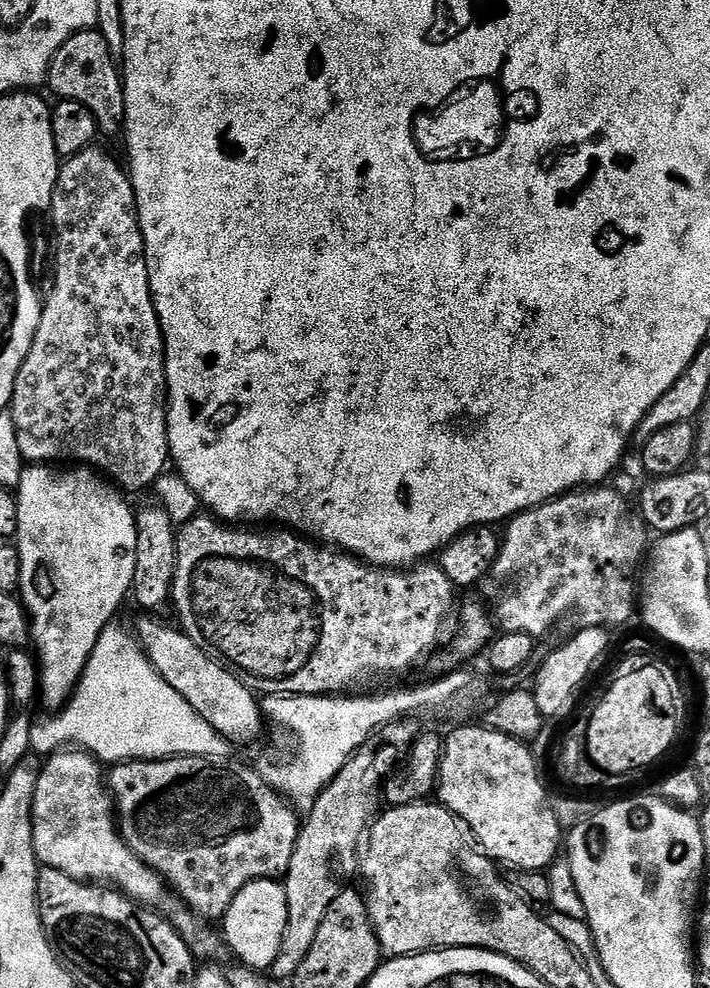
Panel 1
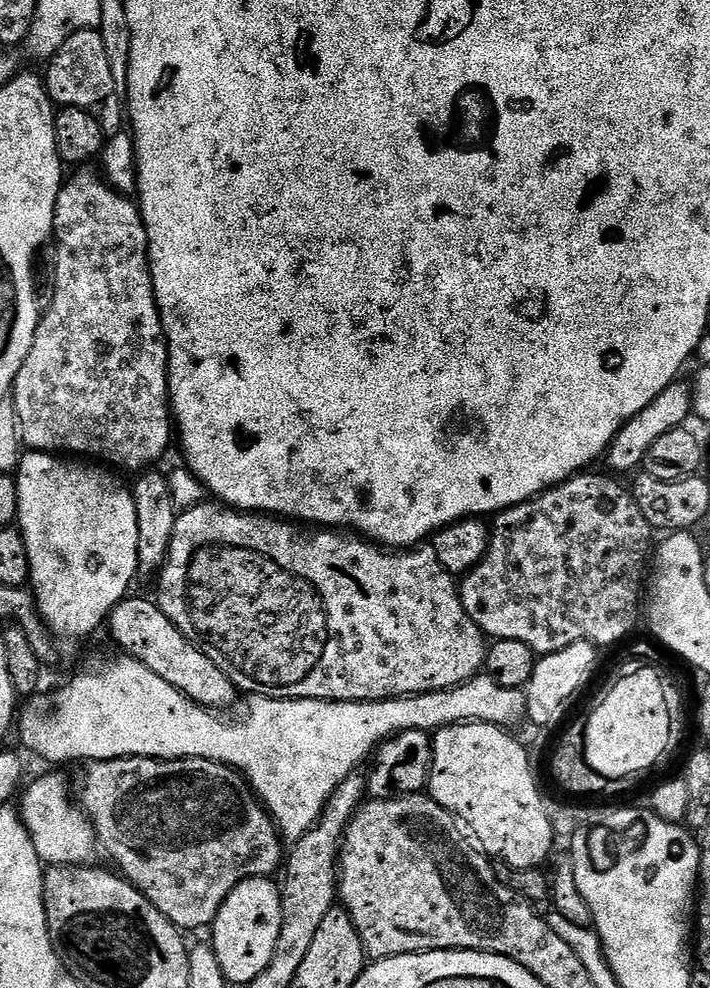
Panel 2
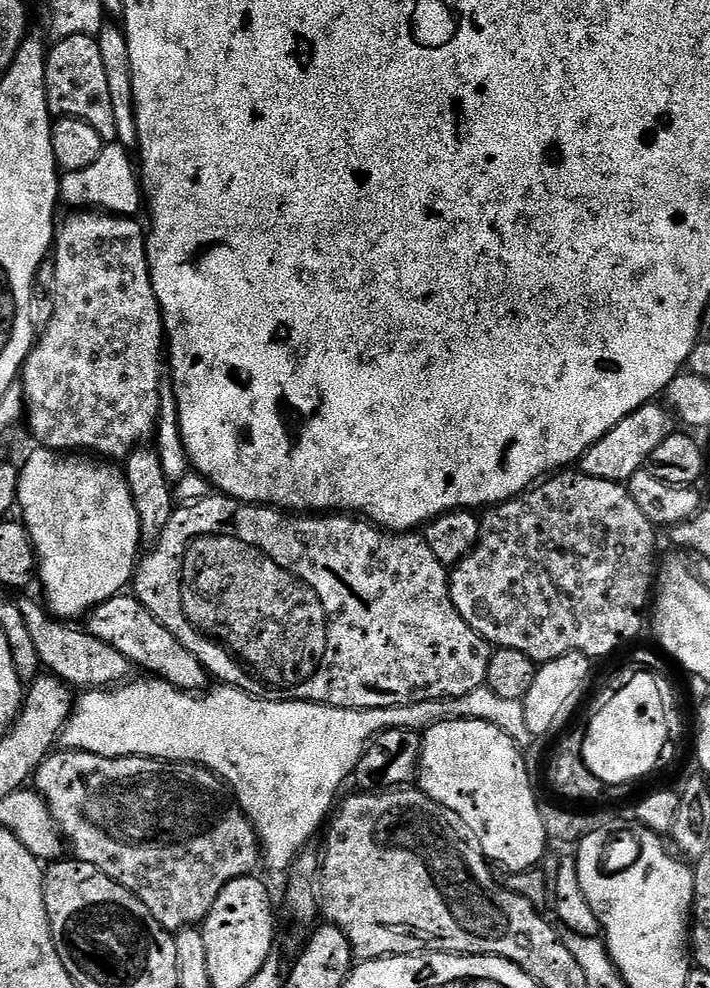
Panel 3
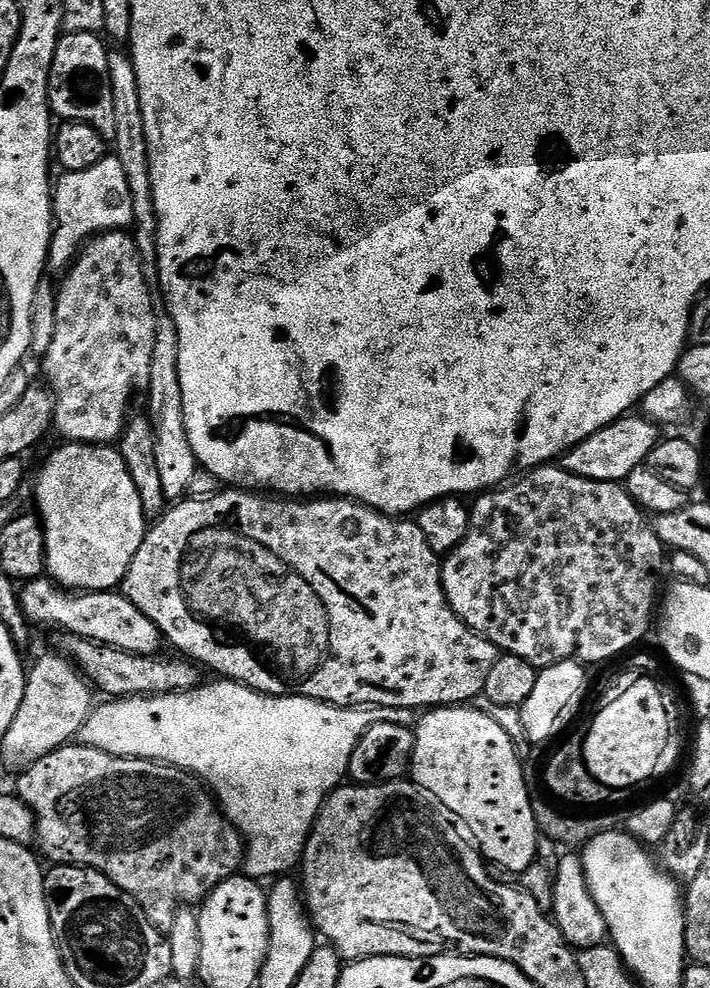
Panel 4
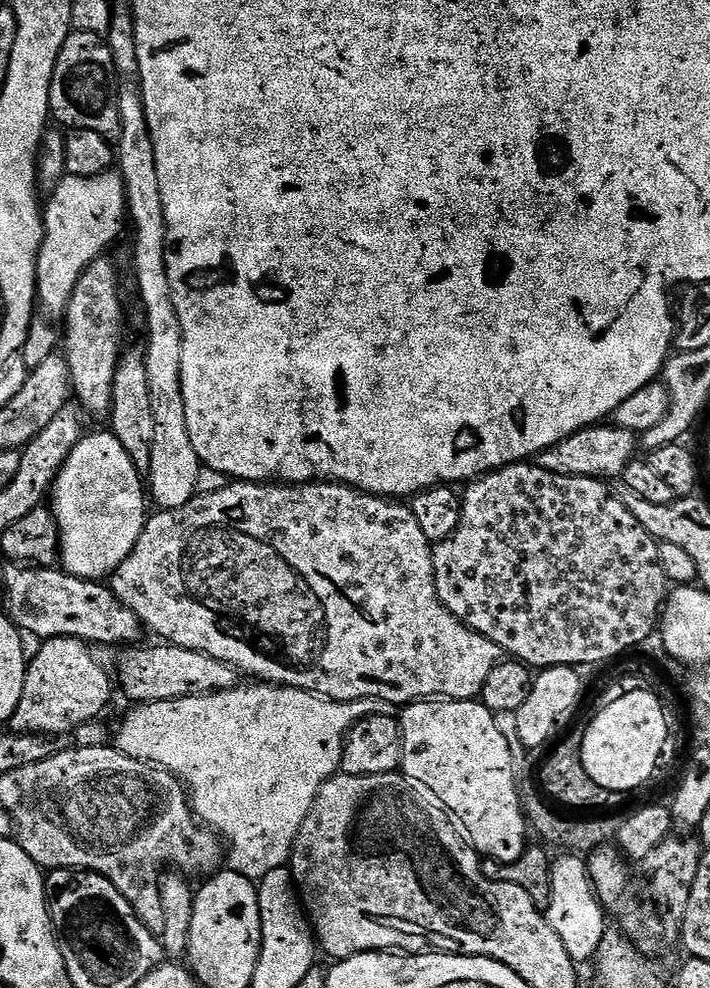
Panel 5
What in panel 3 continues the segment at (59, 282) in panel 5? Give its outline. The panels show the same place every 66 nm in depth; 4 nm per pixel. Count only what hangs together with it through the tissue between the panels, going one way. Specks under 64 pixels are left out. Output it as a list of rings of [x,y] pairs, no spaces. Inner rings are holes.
[[[119,142],[105,143],[102,154],[86,170],[74,170],[65,172],[60,177],[60,200],[63,203],[73,204],[71,207],[76,210],[99,210],[114,216],[127,216],[129,218],[137,215],[136,211],[142,208],[142,180],[138,175],[137,165],[130,157],[129,149]]]

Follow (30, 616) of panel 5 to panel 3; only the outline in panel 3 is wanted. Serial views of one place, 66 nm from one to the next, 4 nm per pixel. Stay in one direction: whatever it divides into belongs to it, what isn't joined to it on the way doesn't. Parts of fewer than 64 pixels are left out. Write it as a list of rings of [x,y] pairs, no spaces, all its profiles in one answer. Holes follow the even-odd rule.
[[[135,595],[112,596],[87,613],[87,620],[86,630],[94,634],[94,638],[110,642],[110,646],[114,646],[118,654],[126,654],[128,661],[137,669],[145,668],[148,671],[145,673],[166,684],[173,684],[181,692],[196,694],[209,687],[208,669],[198,662],[194,654],[190,654],[190,650],[186,650],[186,646],[182,646],[182,642],[178,642],[178,638],[174,638],[174,634],[170,634],[170,630],[166,630],[166,626],[162,626],[162,622],[158,622],[158,618],[154,618],[154,614],[150,614],[150,610],[146,610],[146,606],[142,606]]]

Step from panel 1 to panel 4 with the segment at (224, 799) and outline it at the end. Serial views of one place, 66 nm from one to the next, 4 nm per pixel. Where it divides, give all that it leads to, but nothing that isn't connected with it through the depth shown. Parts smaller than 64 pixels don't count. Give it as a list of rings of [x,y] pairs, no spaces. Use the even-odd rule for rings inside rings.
[[[73,742],[46,754],[46,758],[34,762],[30,767],[21,771],[18,778],[20,781],[17,782],[14,792],[20,797],[20,801],[31,810],[36,820],[36,840],[41,848],[39,851],[41,853],[44,851],[52,859],[53,865],[78,864],[85,868],[93,868],[95,872],[100,872],[106,878],[110,878],[110,882],[117,884],[123,892],[134,898],[134,902],[138,902],[138,906],[144,911],[148,921],[165,934],[170,930],[170,926],[174,926],[177,908],[181,905],[199,905],[222,881],[228,880],[241,871],[246,851],[244,837],[220,811],[220,805],[207,783],[199,776],[184,771],[183,768],[175,768],[173,764],[162,764],[158,760],[133,760],[123,756],[111,756],[97,748],[89,748],[79,742]]]

